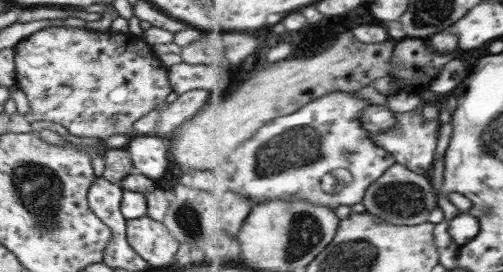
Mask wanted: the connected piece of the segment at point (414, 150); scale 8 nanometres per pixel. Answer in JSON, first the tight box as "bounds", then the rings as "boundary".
{"bounds":[371,110,442,175],"boundary":[[[417,110],[397,113],[397,116],[399,119],[397,127],[380,133],[371,133],[371,136],[380,147],[394,154],[398,163],[407,165],[420,175],[431,175],[438,141],[440,141],[440,129],[442,129],[440,120],[426,120],[422,112],[418,113]]]}

